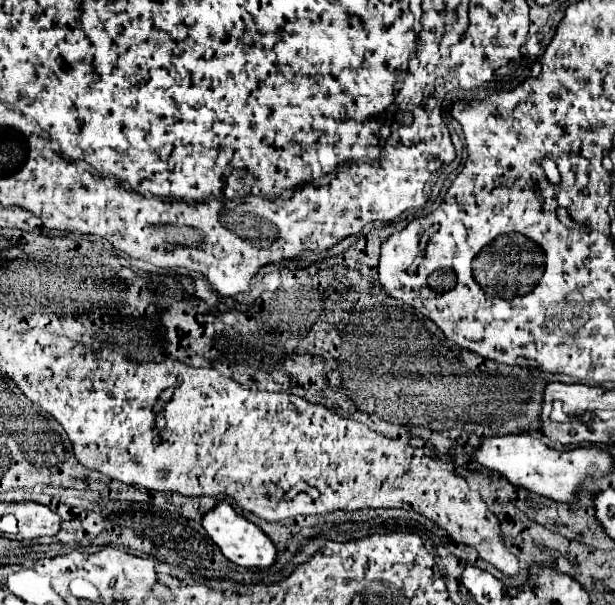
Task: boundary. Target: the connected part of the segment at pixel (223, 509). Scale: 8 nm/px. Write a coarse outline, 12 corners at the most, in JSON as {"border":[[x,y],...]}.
{"border":[[226,501],[202,519],[240,567],[268,569],[278,549]]}

